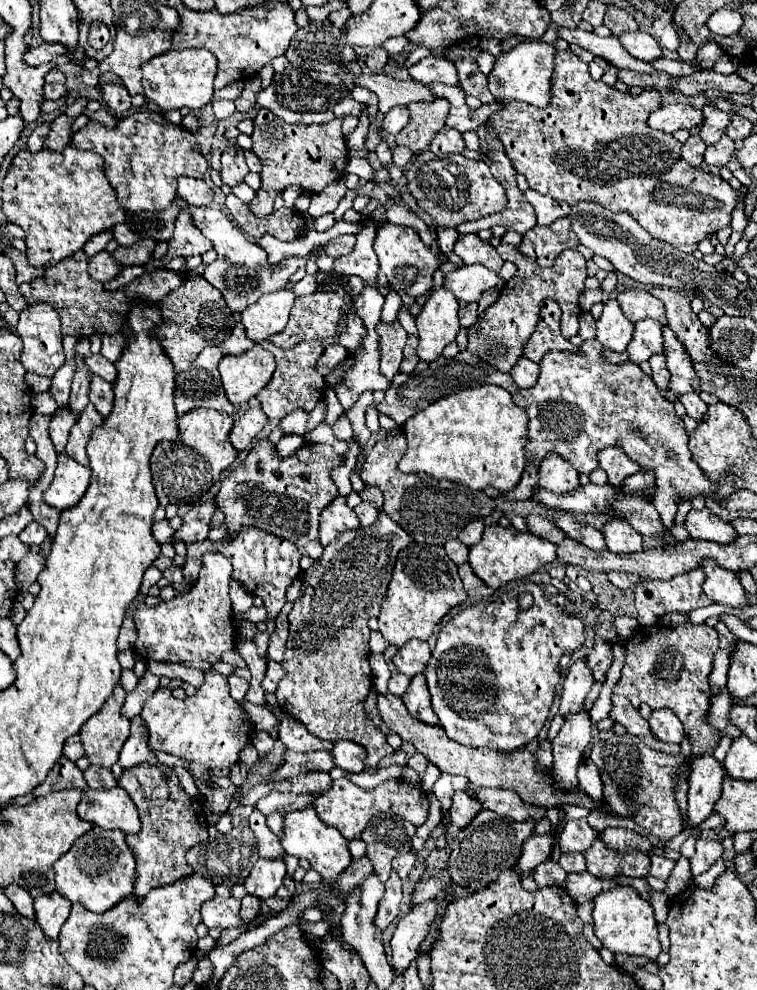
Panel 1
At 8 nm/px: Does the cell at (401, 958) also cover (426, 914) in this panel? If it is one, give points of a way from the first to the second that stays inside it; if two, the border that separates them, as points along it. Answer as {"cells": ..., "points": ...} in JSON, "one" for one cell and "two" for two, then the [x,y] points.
{"cells":"one","points":[[405,959],[403,950]]}

